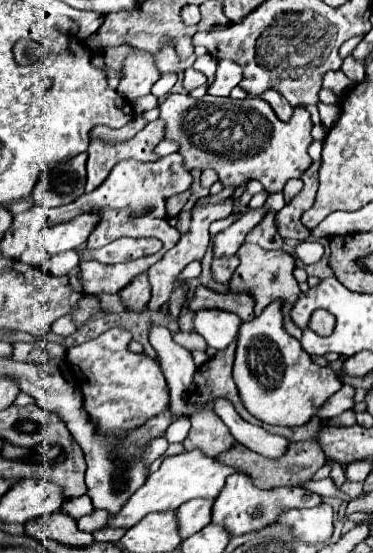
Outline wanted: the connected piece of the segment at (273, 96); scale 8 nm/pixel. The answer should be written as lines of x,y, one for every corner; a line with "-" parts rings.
268,89
260,95
266,103
270,103
277,117
284,122
288,122
293,113
293,107
276,89

